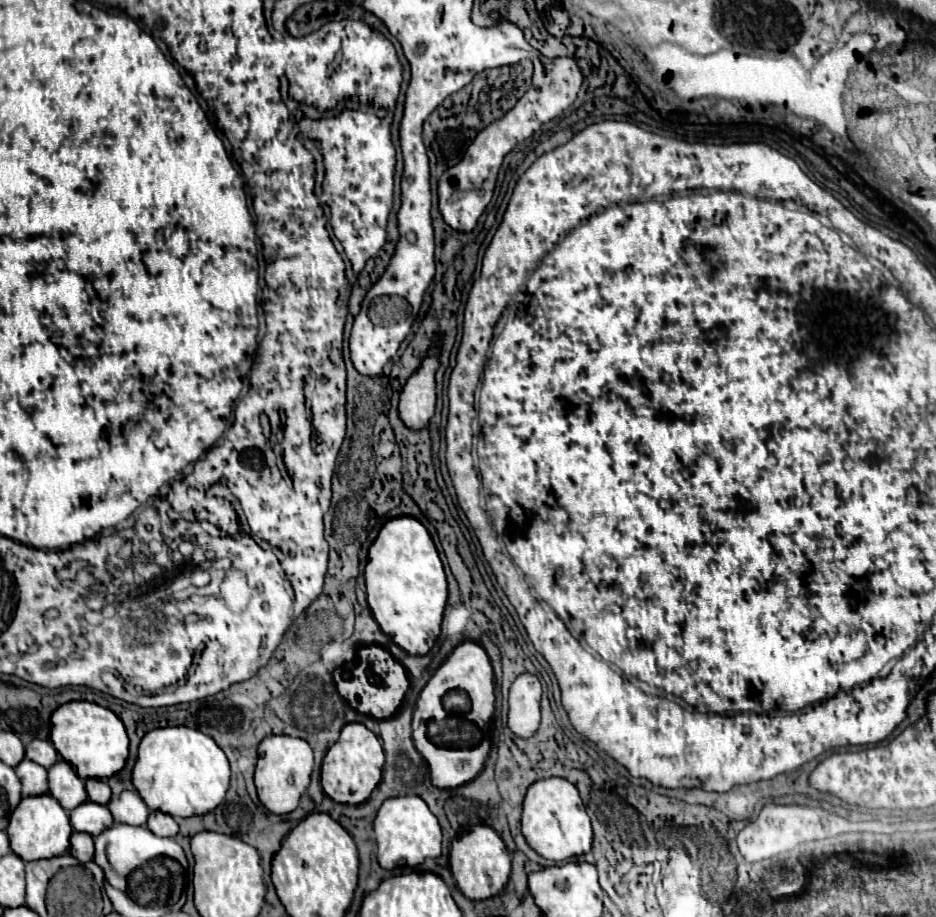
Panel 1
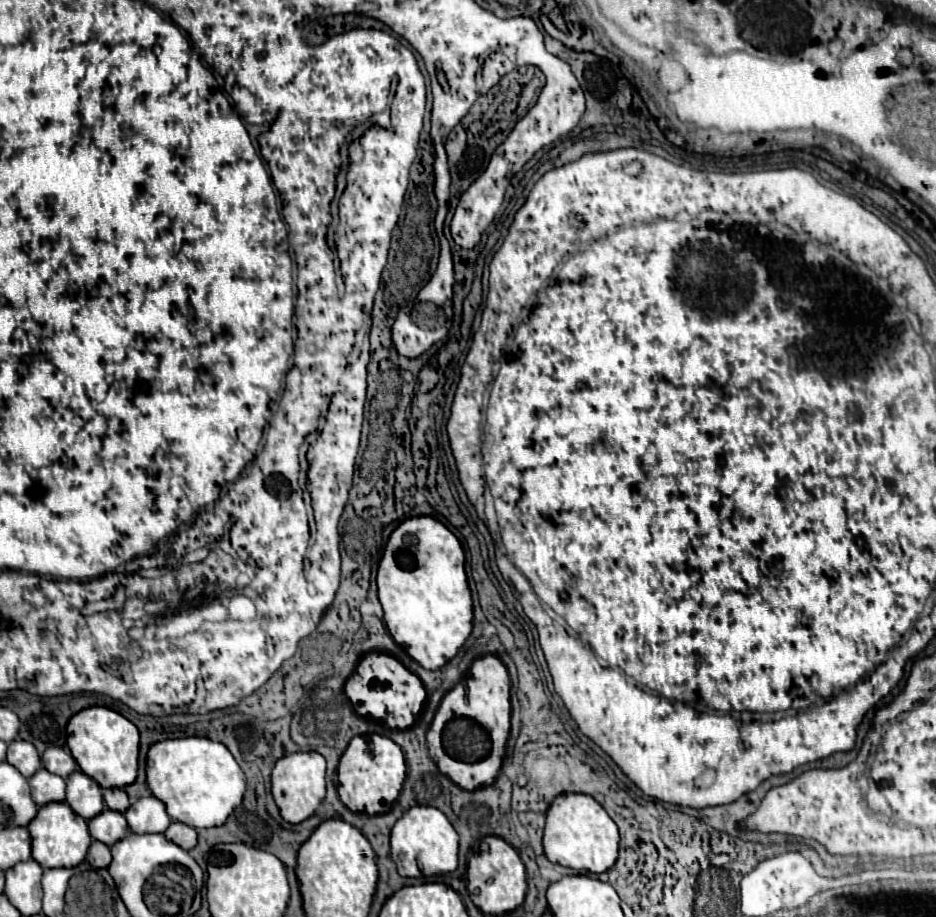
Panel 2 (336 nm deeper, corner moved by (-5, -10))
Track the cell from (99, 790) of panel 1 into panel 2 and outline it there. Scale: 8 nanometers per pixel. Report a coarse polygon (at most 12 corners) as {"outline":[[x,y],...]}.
{"outline":[[106,788],[104,802],[110,810],[126,812],[130,802],[122,788]]}

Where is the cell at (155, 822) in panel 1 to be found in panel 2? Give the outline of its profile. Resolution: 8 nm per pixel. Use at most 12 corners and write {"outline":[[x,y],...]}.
{"outline":[[172,822],[164,832],[170,842],[184,850],[198,842],[196,830]]}

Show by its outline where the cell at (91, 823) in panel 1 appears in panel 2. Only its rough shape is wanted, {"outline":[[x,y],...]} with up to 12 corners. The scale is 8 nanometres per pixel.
{"outline":[[104,810],[90,820],[90,836],[108,846],[128,834],[124,814]]}

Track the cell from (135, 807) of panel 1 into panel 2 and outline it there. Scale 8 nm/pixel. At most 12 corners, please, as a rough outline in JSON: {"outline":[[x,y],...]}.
{"outline":[[140,798],[126,810],[132,832],[166,832],[164,804]]}

